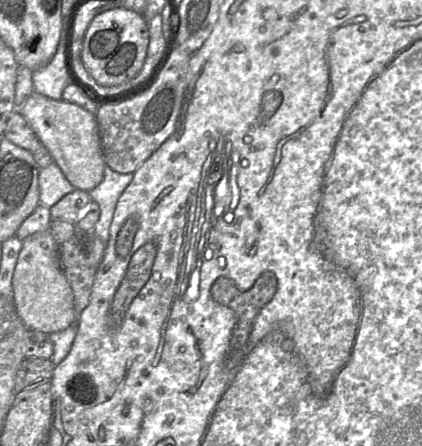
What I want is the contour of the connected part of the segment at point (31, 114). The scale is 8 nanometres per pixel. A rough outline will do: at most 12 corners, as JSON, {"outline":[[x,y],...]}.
{"outline":[[36,92],[17,111],[76,189],[102,182],[95,114]]}

